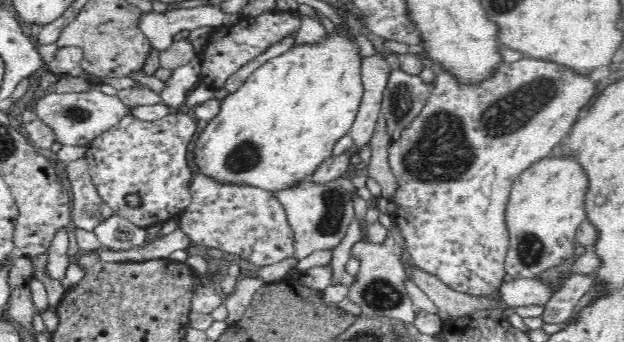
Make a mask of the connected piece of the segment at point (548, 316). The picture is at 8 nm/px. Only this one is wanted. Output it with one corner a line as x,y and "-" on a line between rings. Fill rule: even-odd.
574,273
567,277
543,304
541,320
549,324
561,324
567,320
577,302
592,288
587,273

